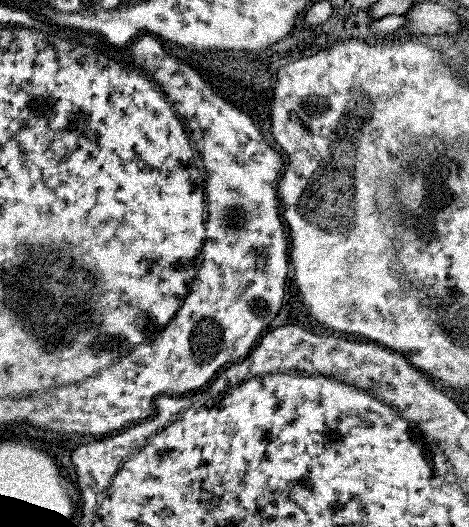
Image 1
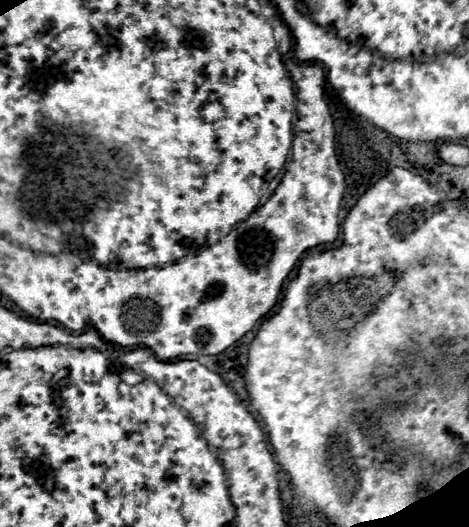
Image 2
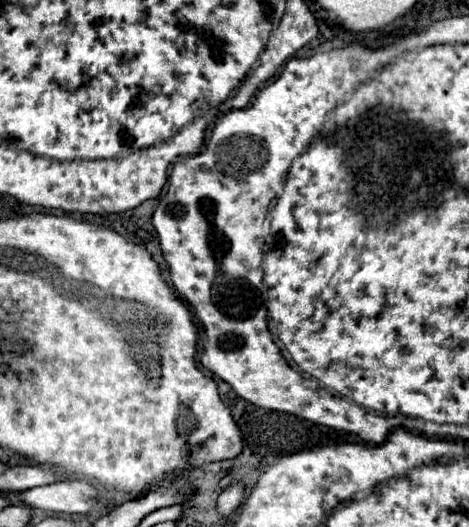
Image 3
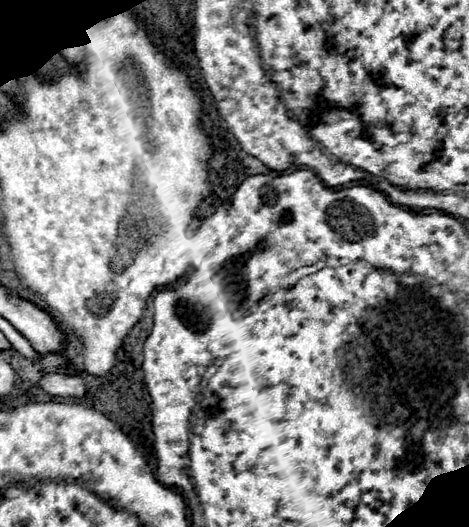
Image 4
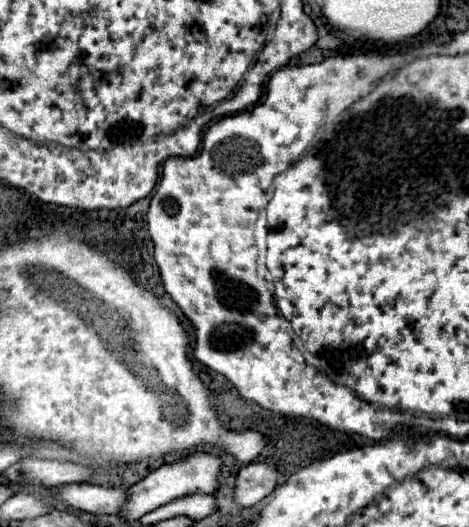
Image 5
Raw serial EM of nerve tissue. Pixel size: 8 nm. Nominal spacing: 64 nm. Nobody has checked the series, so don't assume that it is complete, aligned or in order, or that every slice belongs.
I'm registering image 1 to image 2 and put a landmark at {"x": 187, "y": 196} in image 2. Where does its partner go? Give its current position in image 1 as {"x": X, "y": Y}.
{"x": 148, "y": 233}

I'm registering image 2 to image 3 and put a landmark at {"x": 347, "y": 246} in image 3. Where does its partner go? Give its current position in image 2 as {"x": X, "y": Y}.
{"x": 163, "y": 182}

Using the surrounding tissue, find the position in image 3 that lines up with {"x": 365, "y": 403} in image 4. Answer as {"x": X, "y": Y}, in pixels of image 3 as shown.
{"x": 412, "y": 221}

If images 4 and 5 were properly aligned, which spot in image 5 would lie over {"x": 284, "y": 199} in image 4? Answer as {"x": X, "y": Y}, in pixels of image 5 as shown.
{"x": 182, "y": 197}

